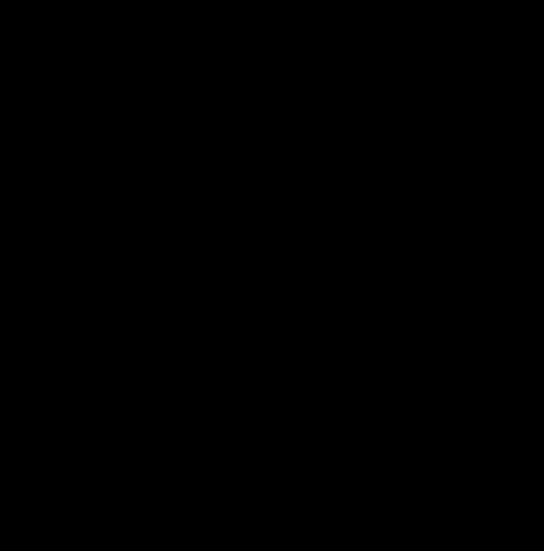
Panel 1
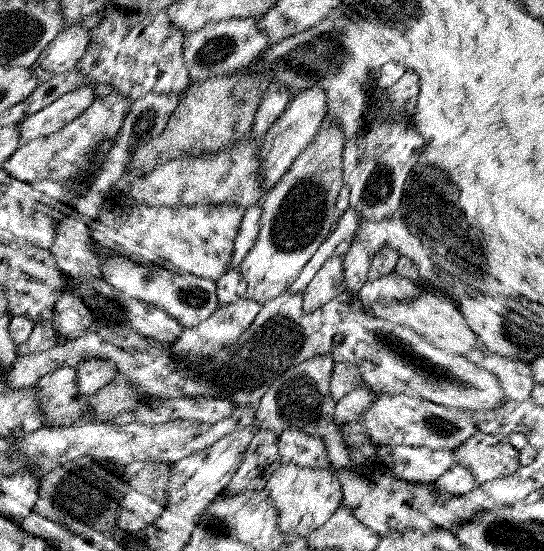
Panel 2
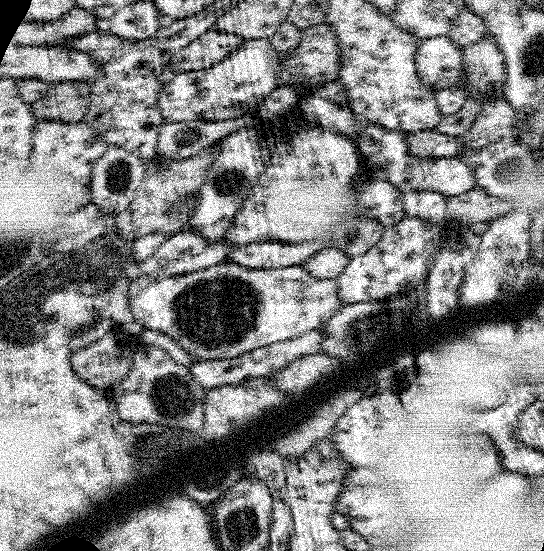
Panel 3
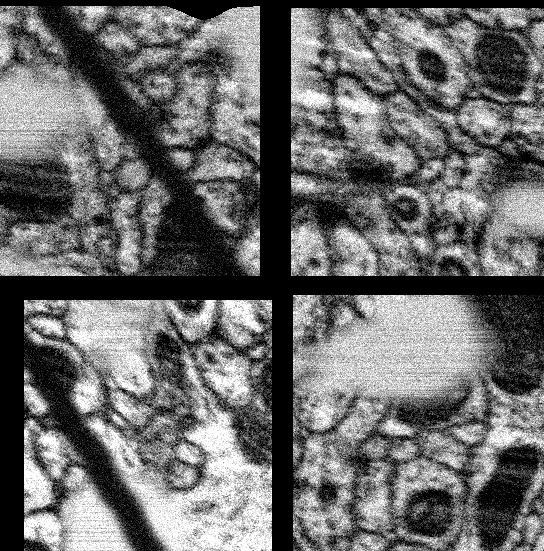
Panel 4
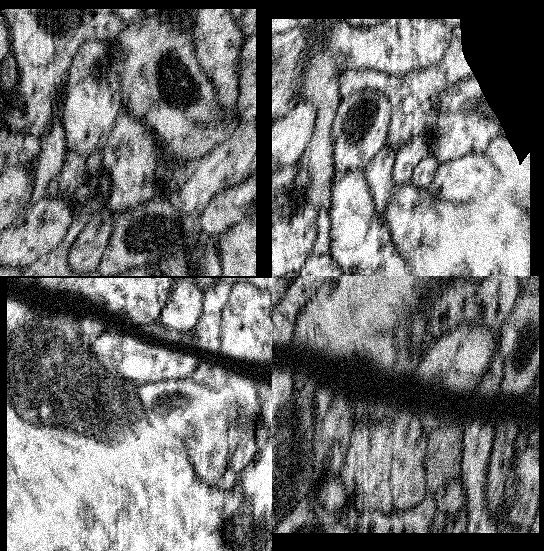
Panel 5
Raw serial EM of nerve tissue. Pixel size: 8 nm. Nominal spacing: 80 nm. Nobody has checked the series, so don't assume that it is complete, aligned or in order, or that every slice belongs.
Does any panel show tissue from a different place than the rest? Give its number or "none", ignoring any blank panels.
none

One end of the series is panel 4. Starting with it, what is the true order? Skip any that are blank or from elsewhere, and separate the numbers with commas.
4, 2, 3, 5

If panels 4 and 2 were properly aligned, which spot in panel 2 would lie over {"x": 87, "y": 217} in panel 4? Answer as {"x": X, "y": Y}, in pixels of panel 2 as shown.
{"x": 142, "y": 447}

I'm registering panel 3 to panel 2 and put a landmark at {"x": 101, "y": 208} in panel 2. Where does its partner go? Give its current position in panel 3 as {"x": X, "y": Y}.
{"x": 285, "y": 134}

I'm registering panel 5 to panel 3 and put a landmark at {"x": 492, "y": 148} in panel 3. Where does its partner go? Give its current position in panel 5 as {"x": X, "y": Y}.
{"x": 382, "y": 137}

